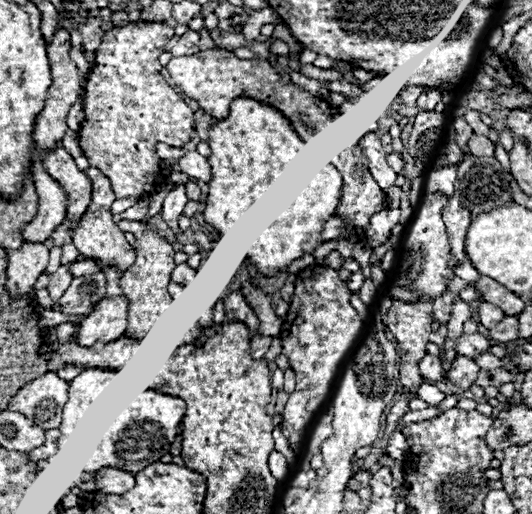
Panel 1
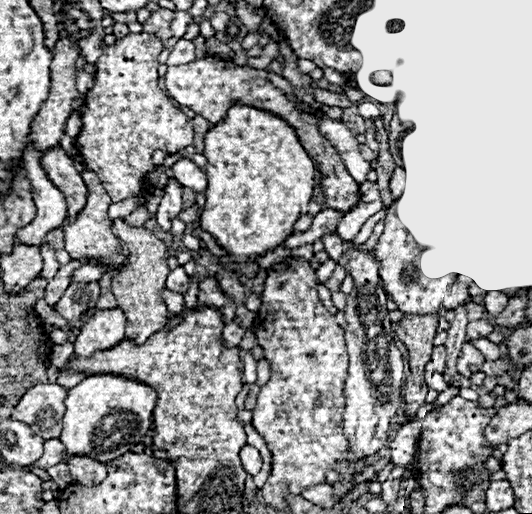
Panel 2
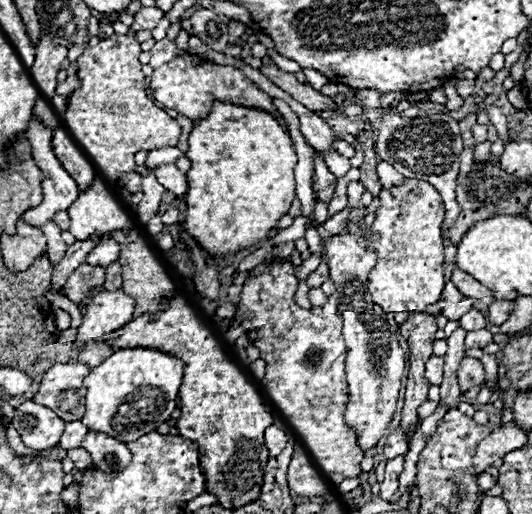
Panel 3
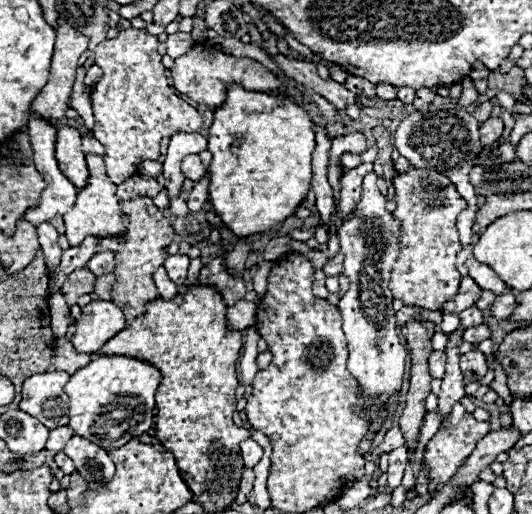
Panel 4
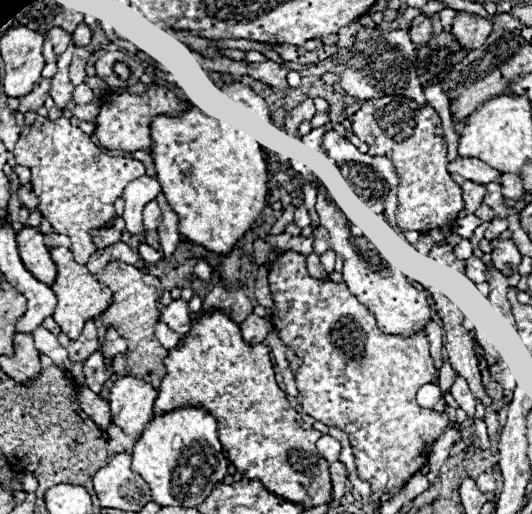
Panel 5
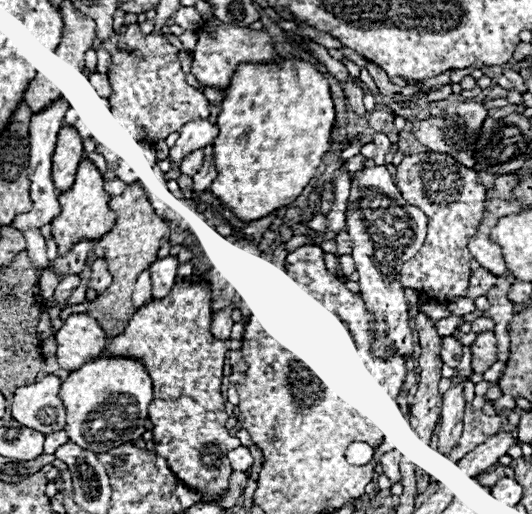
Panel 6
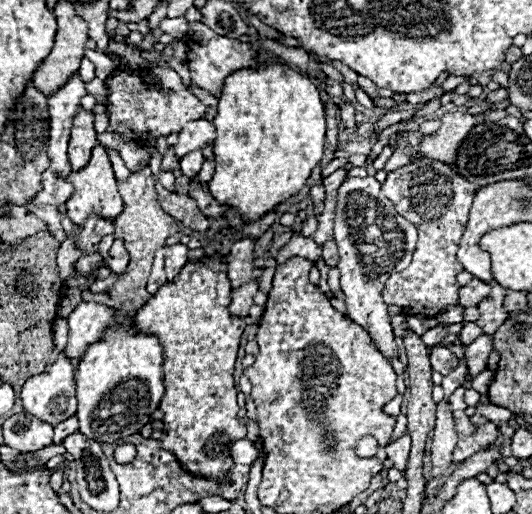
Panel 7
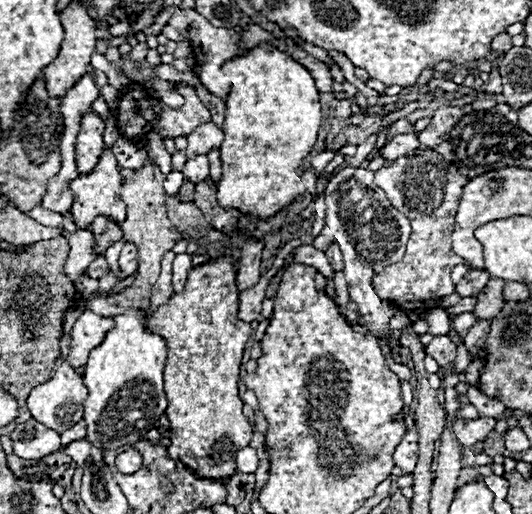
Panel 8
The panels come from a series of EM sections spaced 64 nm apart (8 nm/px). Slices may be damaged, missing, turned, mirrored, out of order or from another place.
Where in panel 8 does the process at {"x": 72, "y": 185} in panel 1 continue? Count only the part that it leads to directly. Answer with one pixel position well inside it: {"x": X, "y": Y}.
{"x": 90, "y": 146}

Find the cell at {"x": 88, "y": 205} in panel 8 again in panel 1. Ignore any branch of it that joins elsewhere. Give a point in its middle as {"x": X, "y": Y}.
{"x": 95, "y": 235}

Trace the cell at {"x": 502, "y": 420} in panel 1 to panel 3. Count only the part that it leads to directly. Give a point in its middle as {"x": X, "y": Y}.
{"x": 498, "y": 443}

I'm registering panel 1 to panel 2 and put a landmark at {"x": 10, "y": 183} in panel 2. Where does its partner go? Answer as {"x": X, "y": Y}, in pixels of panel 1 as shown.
{"x": 15, "y": 177}

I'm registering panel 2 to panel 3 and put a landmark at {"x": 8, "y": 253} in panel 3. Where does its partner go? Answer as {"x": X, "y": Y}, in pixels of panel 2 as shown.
{"x": 4, "y": 267}

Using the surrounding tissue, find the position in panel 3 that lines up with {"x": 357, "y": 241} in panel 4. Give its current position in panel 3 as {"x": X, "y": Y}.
{"x": 341, "y": 248}

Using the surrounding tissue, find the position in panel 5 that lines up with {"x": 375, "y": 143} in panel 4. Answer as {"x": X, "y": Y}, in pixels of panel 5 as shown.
{"x": 323, "y": 99}

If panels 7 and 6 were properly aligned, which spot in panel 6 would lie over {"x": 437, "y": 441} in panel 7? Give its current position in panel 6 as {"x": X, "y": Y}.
{"x": 444, "y": 433}

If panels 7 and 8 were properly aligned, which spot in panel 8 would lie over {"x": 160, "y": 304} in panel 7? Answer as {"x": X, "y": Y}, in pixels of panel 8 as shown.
{"x": 166, "y": 313}

